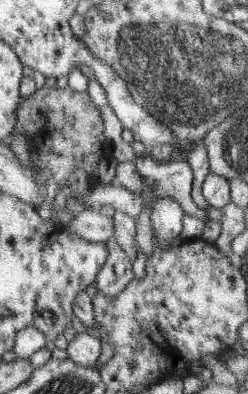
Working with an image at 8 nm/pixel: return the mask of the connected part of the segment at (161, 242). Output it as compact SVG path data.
M162 196L152 205L150 224L154 229L154 242L158 247L170 247L172 239L182 233L185 212L172 196Z

